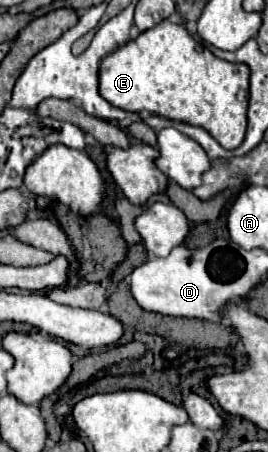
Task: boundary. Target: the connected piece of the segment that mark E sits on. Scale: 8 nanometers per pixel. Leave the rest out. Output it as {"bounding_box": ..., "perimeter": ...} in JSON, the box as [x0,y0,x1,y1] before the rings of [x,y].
{"bounding_box":[99,19,249,149],"perimeter":[[[169,19],[161,21],[157,27],[143,31],[133,41],[125,43],[111,55],[107,55],[101,63],[99,87],[101,95],[119,109],[125,111],[149,111],[159,117],[167,117],[173,121],[183,121],[189,125],[203,127],[213,135],[213,139],[225,149],[237,149],[247,131],[247,101],[249,101],[249,67],[245,63],[229,63],[215,57],[207,47],[201,53],[195,51],[197,41],[191,33]]]}

